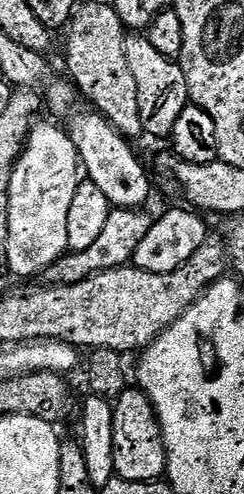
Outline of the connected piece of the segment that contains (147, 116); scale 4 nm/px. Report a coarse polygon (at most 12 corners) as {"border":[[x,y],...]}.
{"border":[[139,33],[122,38],[144,134],[164,139],[185,110],[175,63]]}

